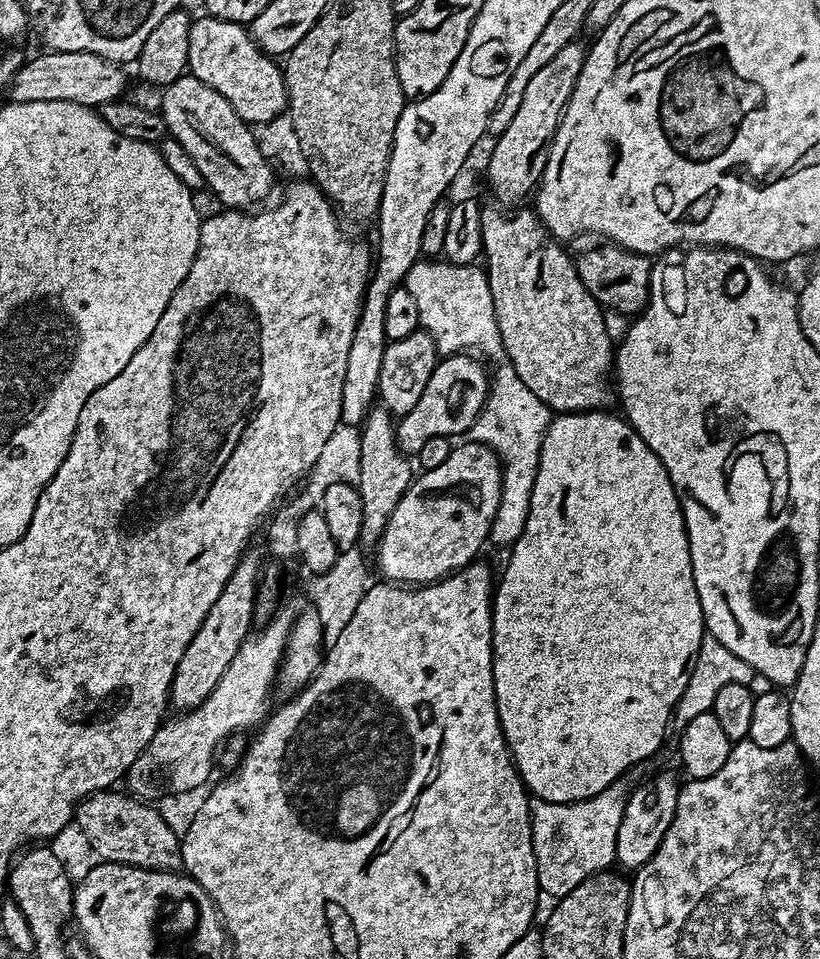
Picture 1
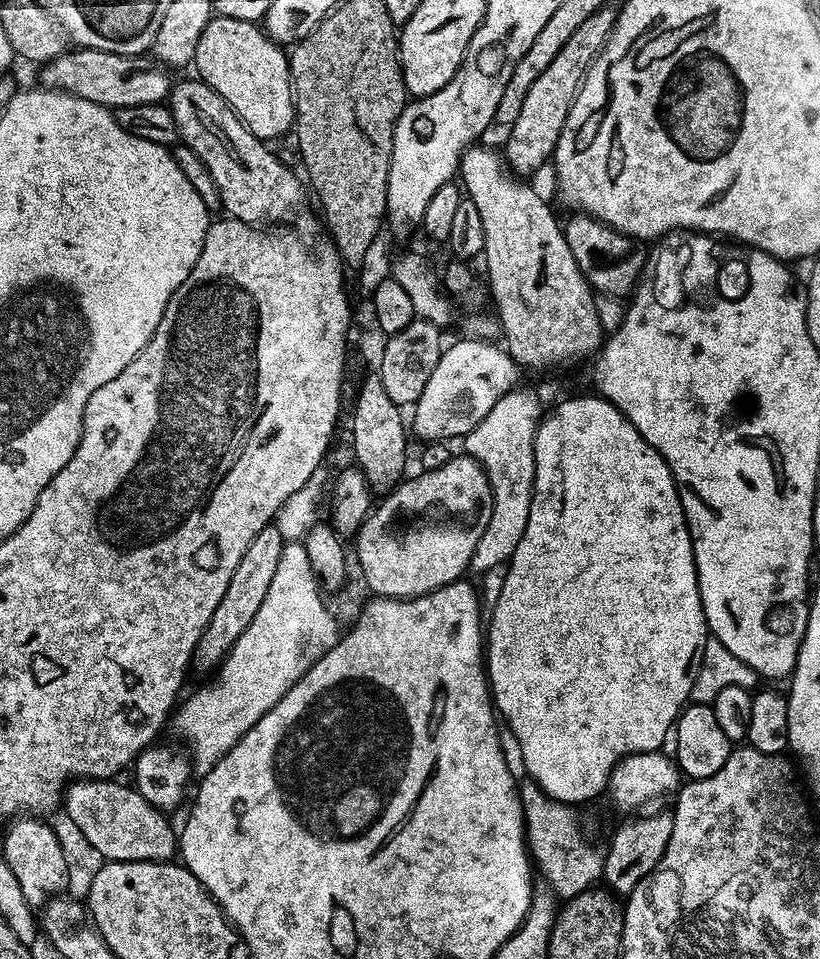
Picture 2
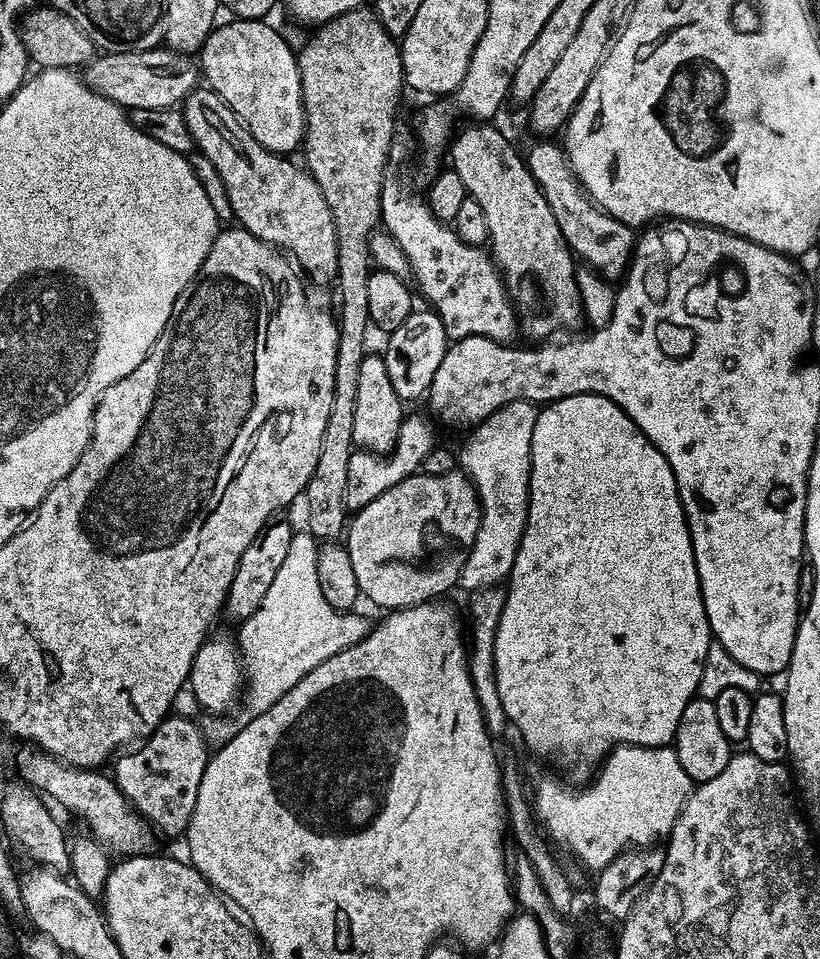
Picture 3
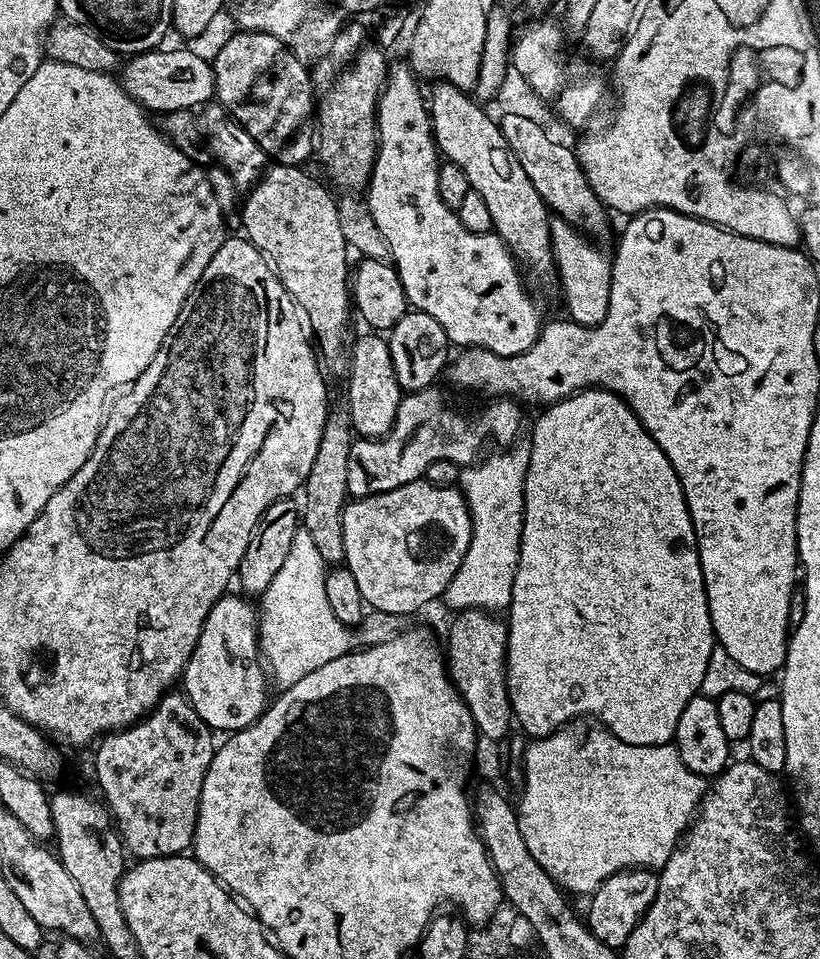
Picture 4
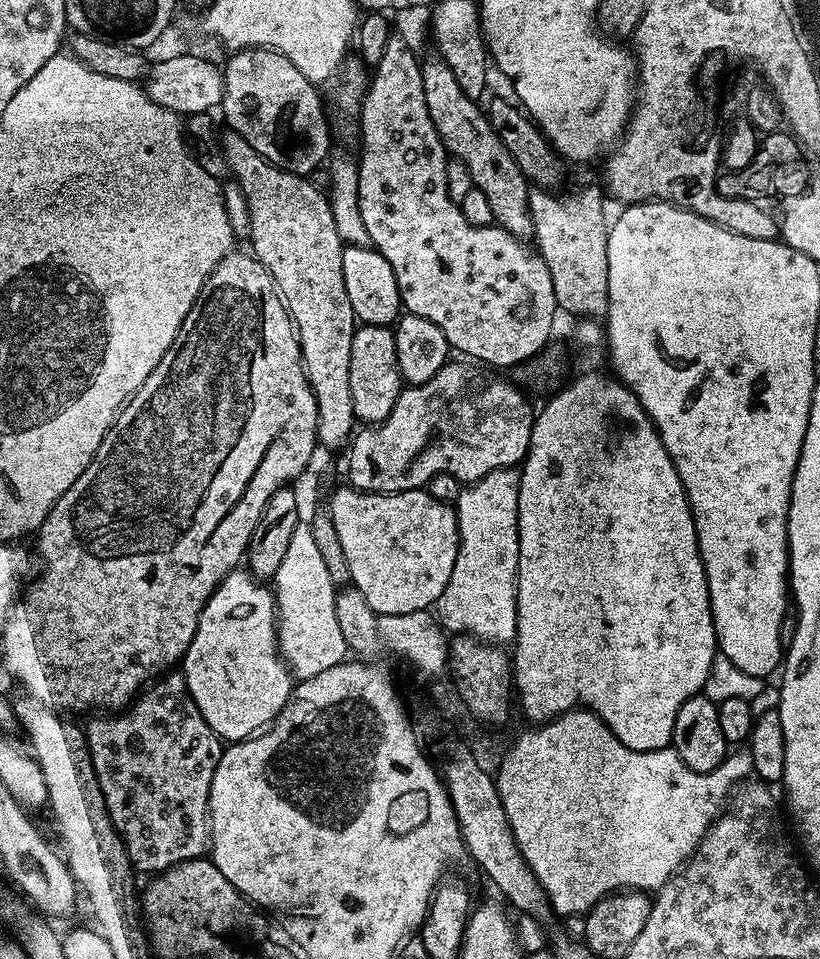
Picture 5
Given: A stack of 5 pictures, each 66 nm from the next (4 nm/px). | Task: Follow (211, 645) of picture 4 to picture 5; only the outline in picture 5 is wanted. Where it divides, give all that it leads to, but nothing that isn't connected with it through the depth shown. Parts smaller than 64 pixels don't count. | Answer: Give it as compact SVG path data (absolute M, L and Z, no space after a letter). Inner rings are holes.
M234 570L216 585L206 606L200 611L194 638L184 652L182 671L190 698L194 698L194 706L198 706L202 718L206 718L210 730L221 741L247 740L267 729L286 706L294 687L294 677L276 642L276 598L273 589L247 570Z

